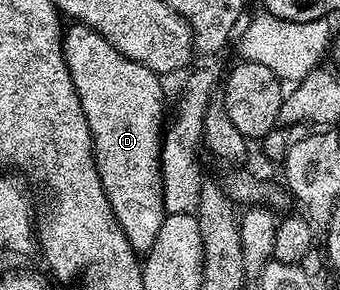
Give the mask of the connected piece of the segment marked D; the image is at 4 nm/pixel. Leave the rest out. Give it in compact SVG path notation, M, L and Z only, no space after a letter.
M75 22L70 26L72 28L68 27L63 34L63 57L73 78L75 93L79 95L85 122L91 131L95 169L101 178L101 186L105 186L109 206L113 206L113 214L123 228L123 233L127 235L136 252L145 254L151 249L153 242L157 242L157 230L161 230L161 222L165 215L160 164L165 131L162 84L164 81L149 66L121 54L121 51L115 49L105 37L88 25Z

